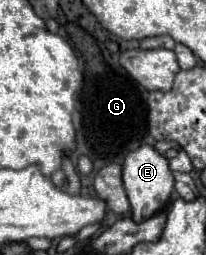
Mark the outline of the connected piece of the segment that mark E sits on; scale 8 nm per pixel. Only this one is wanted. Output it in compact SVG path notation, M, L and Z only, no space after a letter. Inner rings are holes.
M142 144L136 150L126 154L124 164L122 164L122 180L124 180L124 188L132 206L132 218L136 222L142 222L150 218L152 214L156 214L158 210L166 208L174 192L174 176L168 166L168 160L150 144Z

